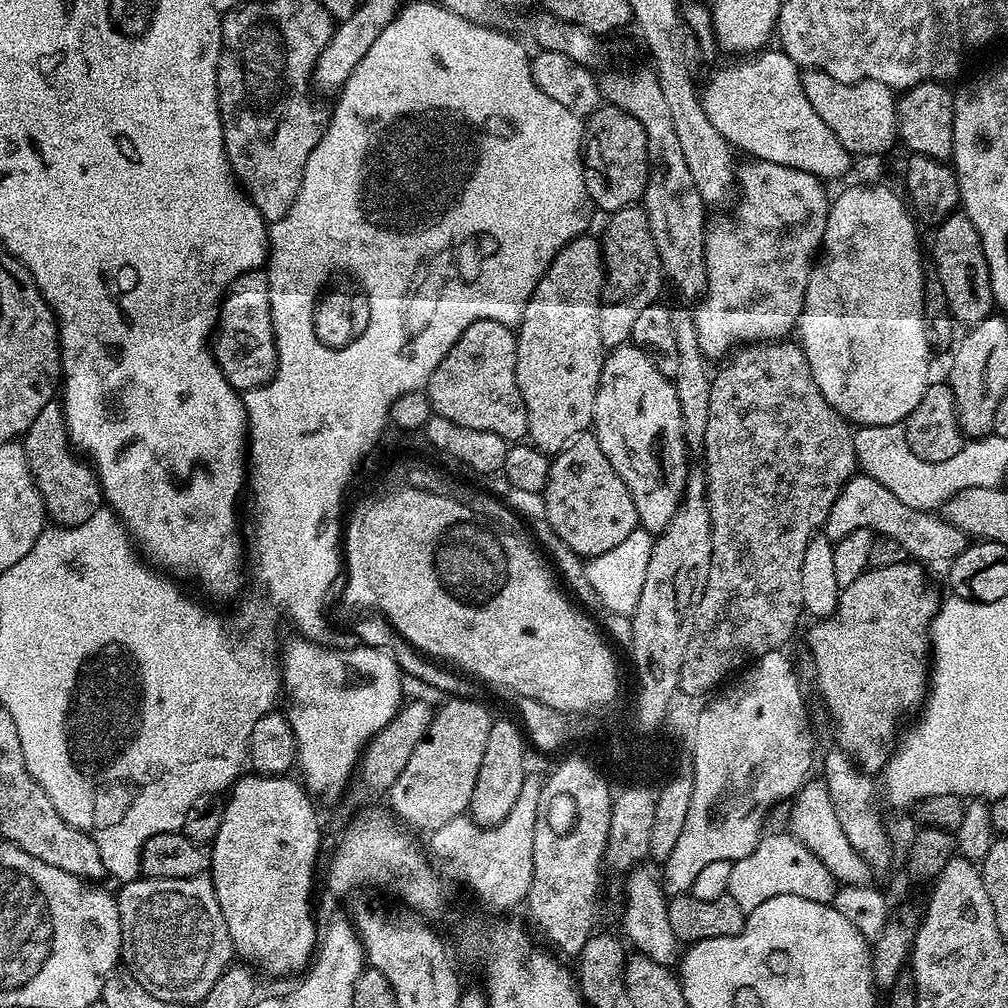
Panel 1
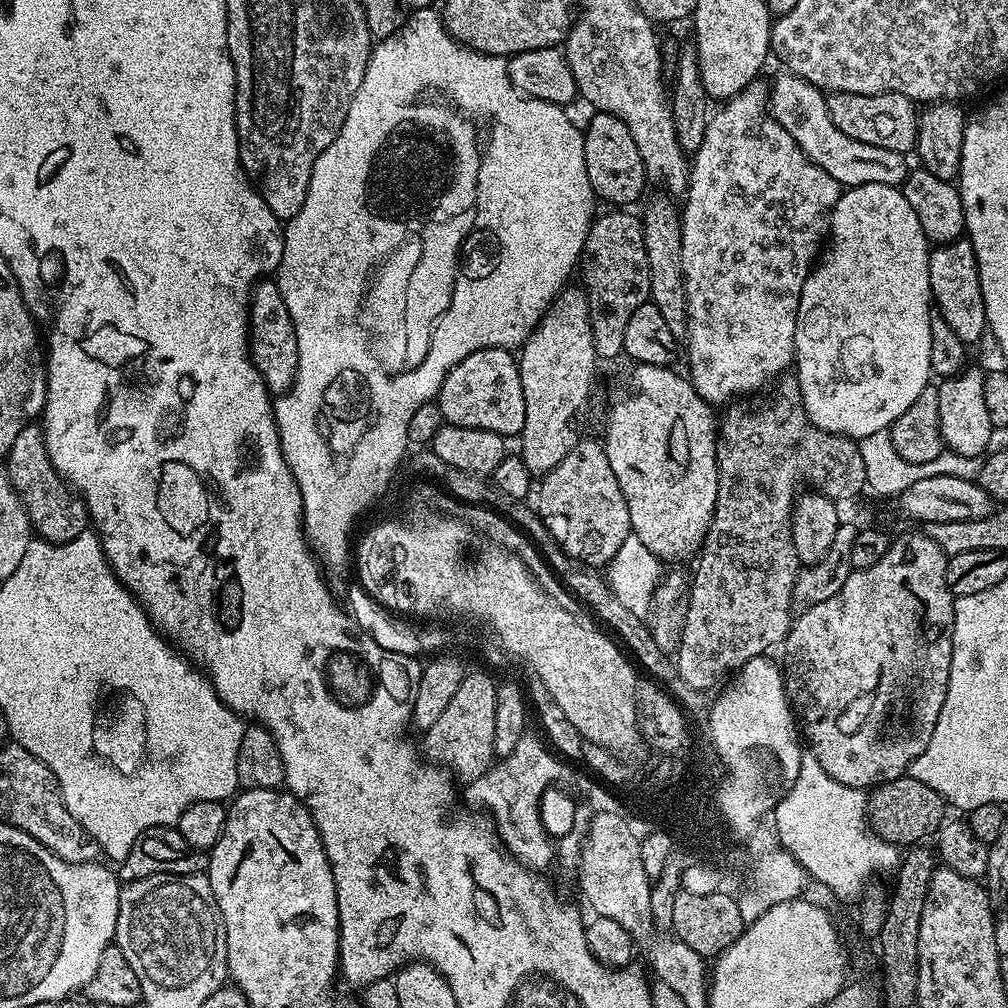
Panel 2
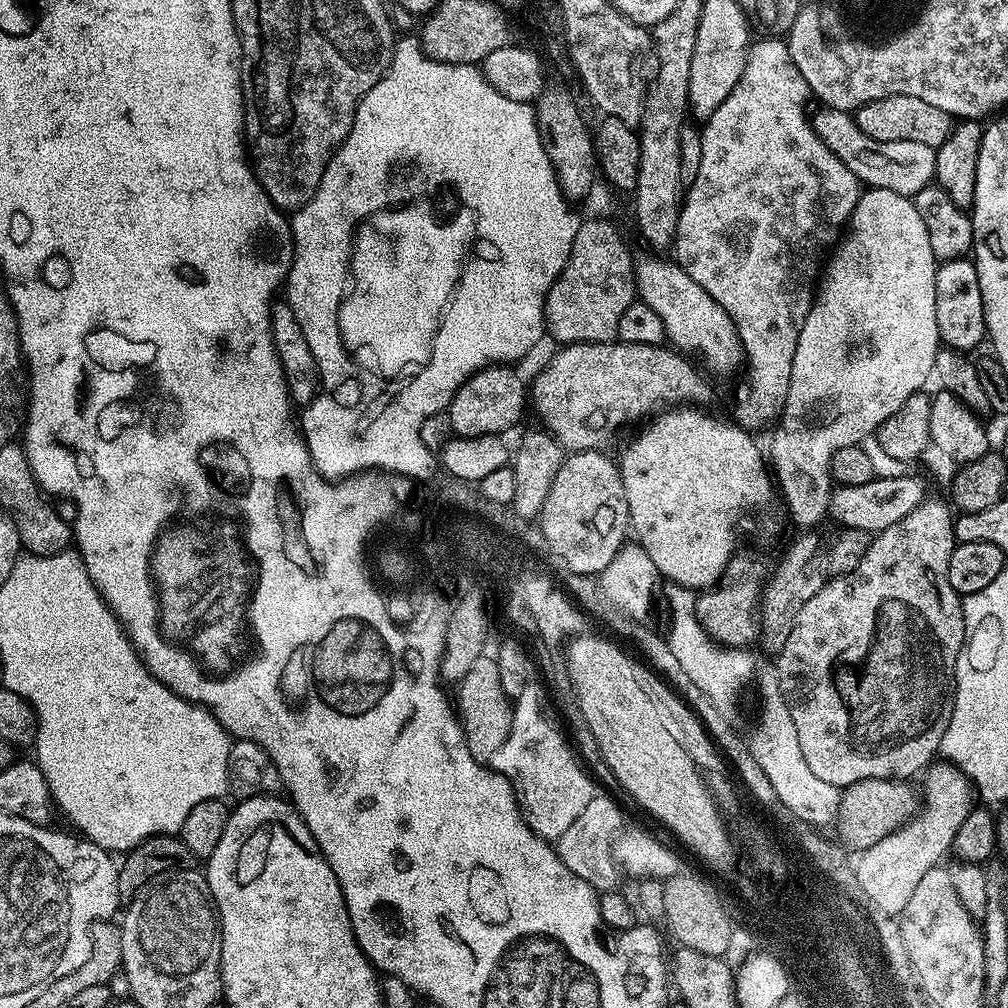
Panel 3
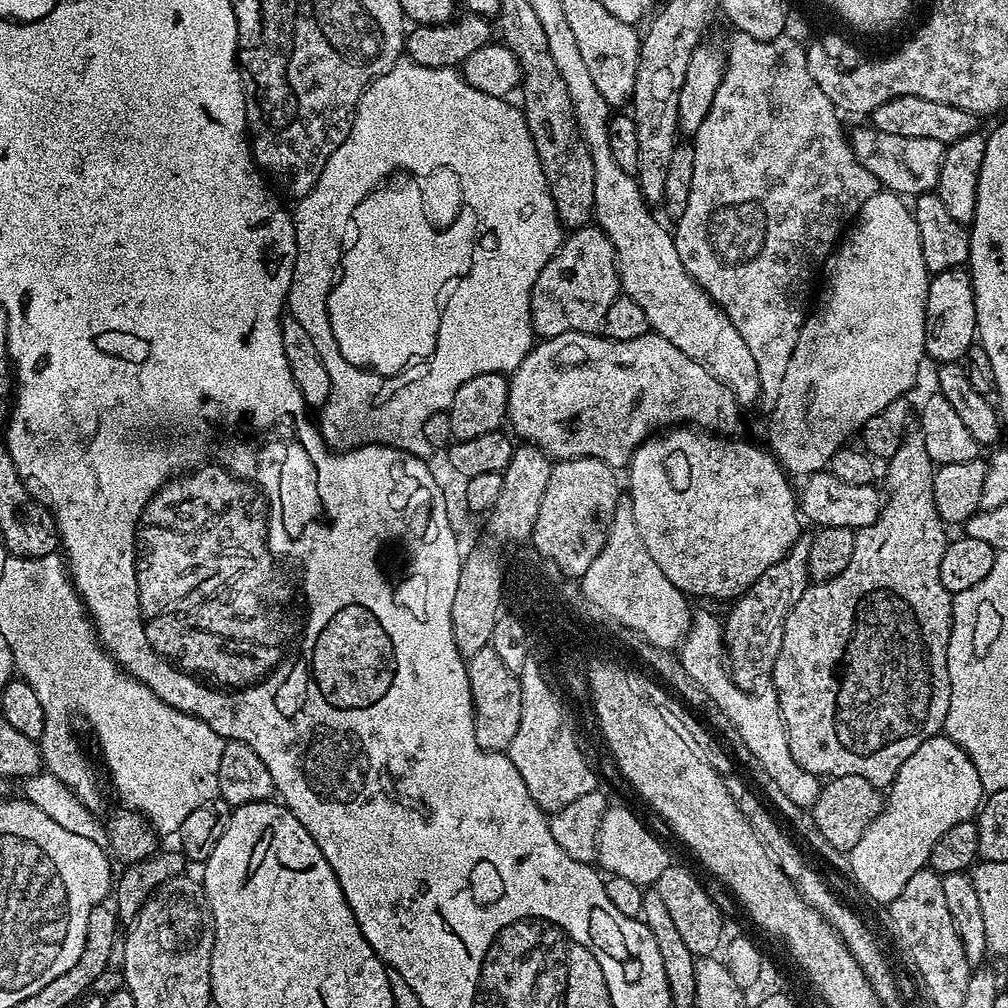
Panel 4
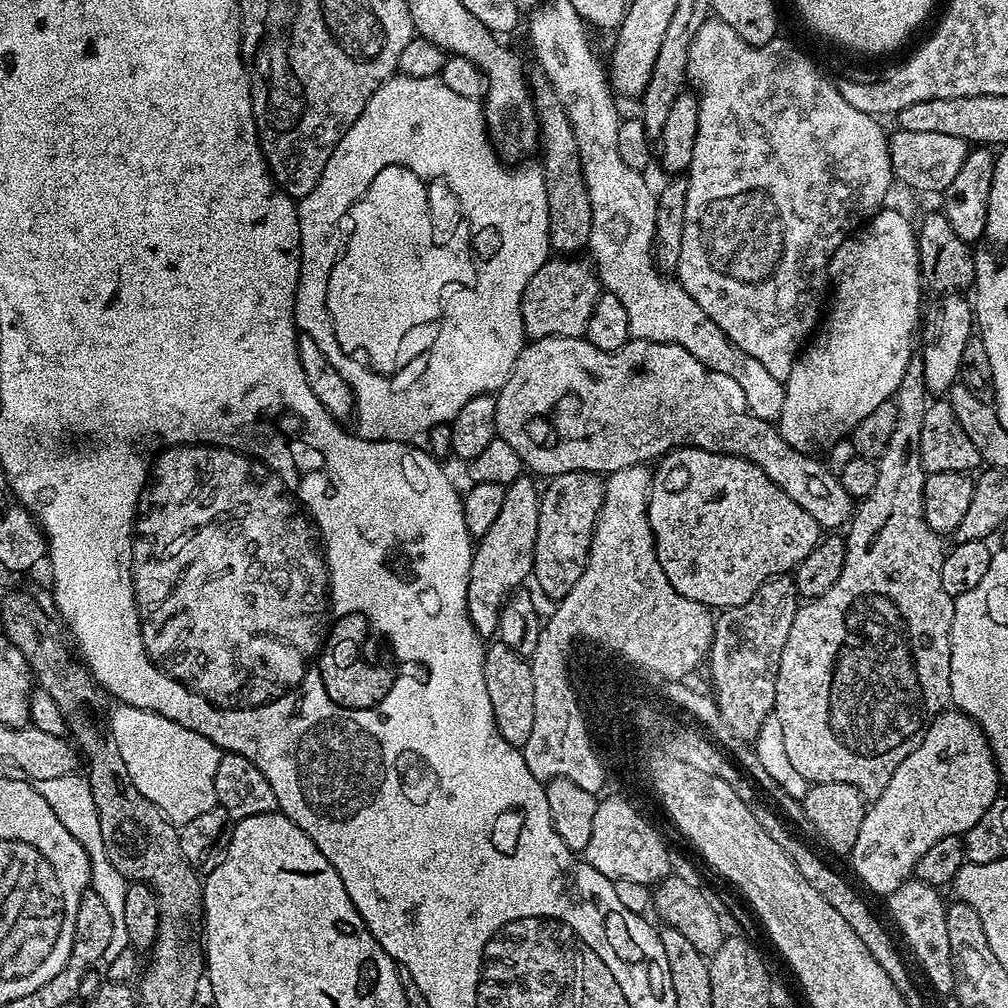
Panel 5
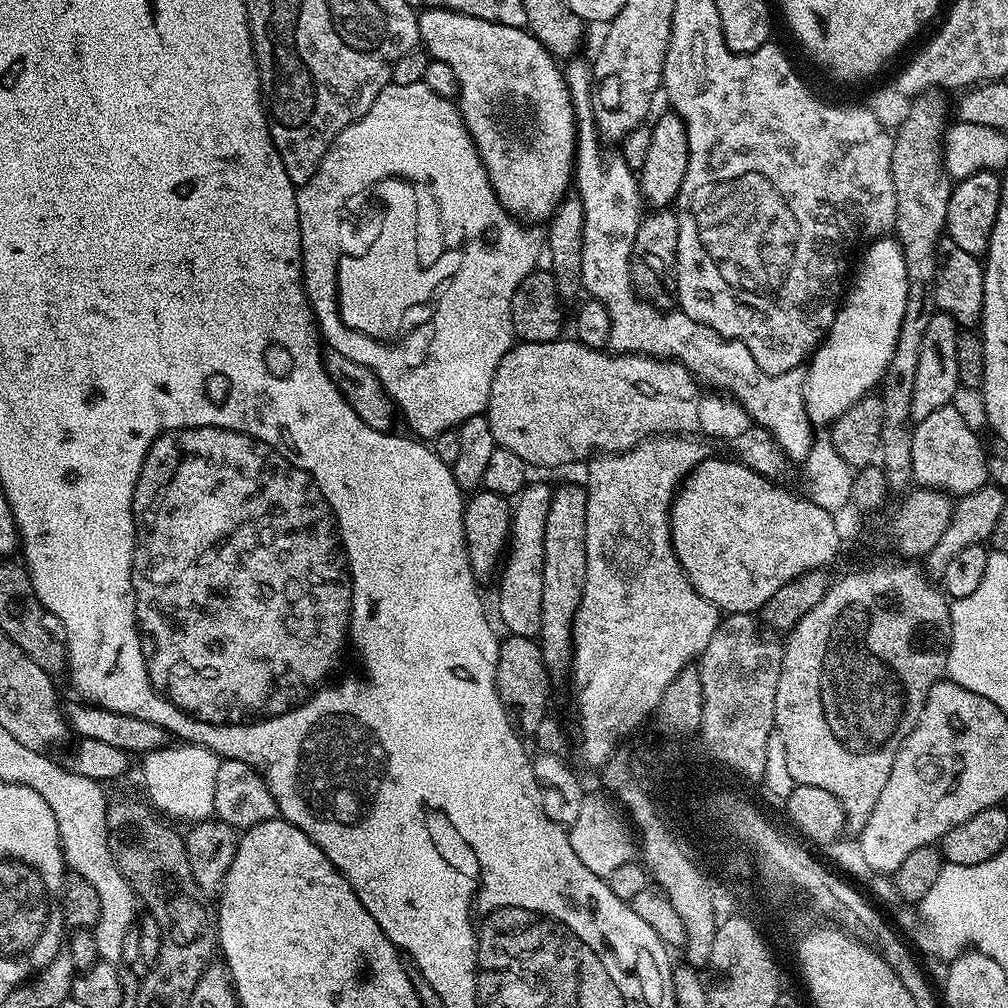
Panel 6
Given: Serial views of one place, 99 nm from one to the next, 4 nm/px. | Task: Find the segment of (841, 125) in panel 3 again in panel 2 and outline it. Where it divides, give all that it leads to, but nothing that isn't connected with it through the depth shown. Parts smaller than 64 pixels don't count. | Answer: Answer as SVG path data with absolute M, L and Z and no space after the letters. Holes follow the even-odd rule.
M784 70L781 73L770 84L771 119L788 131L790 138L794 138L796 145L815 164L826 170L826 174L830 174L841 186L848 188L857 188L863 184L903 185L910 171L910 164L904 161L907 160L905 153L846 138L846 134L842 134L838 126L834 126L834 118L830 118L825 93L793 72Z

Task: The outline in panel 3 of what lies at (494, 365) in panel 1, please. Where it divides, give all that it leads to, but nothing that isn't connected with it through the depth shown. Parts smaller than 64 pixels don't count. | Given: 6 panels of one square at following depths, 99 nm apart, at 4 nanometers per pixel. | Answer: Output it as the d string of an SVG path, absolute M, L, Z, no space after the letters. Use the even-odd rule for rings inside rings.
M489 366L473 372L454 394L446 409L453 433L458 436L499 436L524 416L526 386L512 366Z

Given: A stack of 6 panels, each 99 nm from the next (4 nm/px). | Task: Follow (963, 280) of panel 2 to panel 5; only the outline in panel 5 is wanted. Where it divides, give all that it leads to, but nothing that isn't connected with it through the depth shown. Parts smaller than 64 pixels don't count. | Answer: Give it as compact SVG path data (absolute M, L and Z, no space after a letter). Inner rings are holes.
M940 294L932 305L927 305L918 332L918 355L924 367L924 382L929 393L944 394L960 378L962 349L974 334L974 308L960 294ZM940 392L940 393L936 393Z

